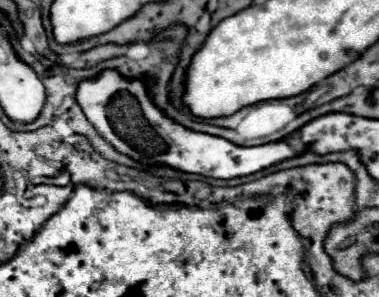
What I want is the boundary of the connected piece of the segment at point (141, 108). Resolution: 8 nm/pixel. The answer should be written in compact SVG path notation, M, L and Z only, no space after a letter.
M108 69L92 81L82 81L78 85L76 99L94 125L94 129L120 153L142 165L168 165L176 171L198 173L216 179L234 179L242 175L252 175L274 163L298 155L290 139L282 139L258 147L240 147L222 137L212 137L206 133L190 131L176 121L168 119L146 95L146 85L142 81L128 81L118 71Z

